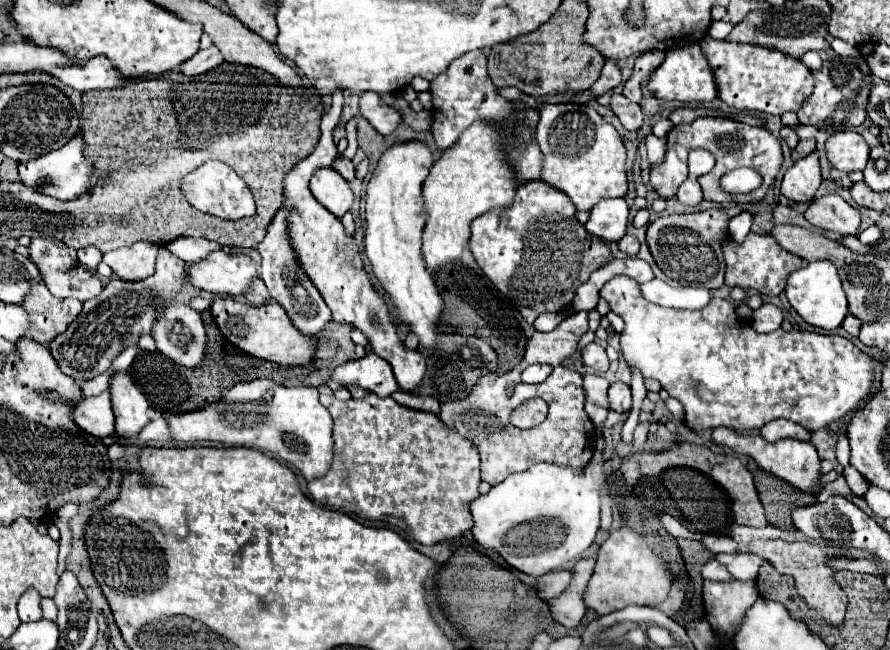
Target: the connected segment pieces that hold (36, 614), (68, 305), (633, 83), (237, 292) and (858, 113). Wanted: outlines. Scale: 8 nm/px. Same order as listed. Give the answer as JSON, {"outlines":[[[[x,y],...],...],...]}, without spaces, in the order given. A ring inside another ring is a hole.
{"outlines":[[[[29,588],[21,600],[19,600],[19,618],[21,622],[37,622],[41,620],[41,608],[39,608],[41,596],[35,592],[35,588]]],[[[37,282],[27,292],[23,304],[29,314],[29,330],[33,340],[47,344],[75,320],[81,312],[81,302],[75,298],[55,298],[43,282]]],[[[629,78],[625,82],[625,88],[623,88],[623,96],[629,98],[631,102],[639,102],[641,100],[641,86],[639,86],[639,78]]],[[[215,250],[207,258],[187,264],[185,270],[195,288],[219,296],[241,296],[257,278],[257,262],[251,256],[225,254],[223,250]]],[[[827,58],[823,60],[823,66],[815,70],[815,90],[813,96],[809,96],[807,102],[803,102],[803,108],[797,112],[799,122],[827,132],[861,126],[867,120],[867,102],[871,88],[871,76],[857,66],[855,58]]]]}

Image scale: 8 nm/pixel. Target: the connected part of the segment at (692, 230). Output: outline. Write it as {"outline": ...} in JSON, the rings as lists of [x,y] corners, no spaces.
{"outline":[[[733,206],[729,210],[705,210],[695,214],[671,214],[657,218],[647,228],[647,244],[657,266],[669,280],[675,280],[683,286],[699,284],[707,290],[721,288],[725,274],[721,242],[727,234],[727,222],[741,212],[741,206]]]}

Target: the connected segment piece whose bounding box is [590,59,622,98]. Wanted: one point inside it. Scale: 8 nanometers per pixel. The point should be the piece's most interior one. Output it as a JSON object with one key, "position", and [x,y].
{"position":[611,76]}

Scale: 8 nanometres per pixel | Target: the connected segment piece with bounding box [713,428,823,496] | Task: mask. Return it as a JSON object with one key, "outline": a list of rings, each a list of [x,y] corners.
{"outline":[[[715,428],[713,430],[713,440],[717,444],[729,446],[735,452],[747,454],[751,456],[763,470],[779,476],[781,480],[793,484],[795,488],[809,492],[809,494],[819,494],[823,490],[819,478],[821,478],[821,460],[819,454],[815,450],[815,446],[811,442],[799,442],[799,440],[779,440],[775,444],[767,444],[761,436],[751,434],[751,436],[739,436],[737,432],[733,432],[731,428]]]}

